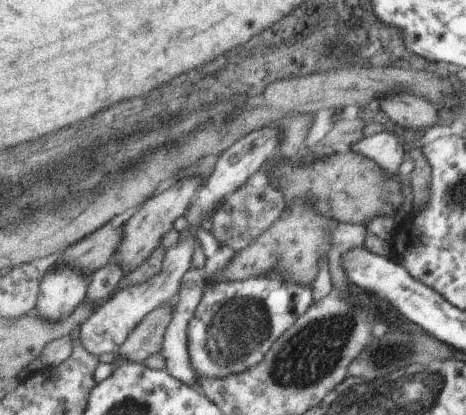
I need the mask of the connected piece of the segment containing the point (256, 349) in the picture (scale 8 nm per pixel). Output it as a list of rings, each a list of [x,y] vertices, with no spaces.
[[[183,215],[176,221],[174,228],[181,233],[194,233],[207,256],[204,276],[210,279],[210,289],[205,293],[189,327],[189,350],[193,368],[200,376],[207,378],[229,378],[252,370],[265,361],[266,354],[273,349],[273,345],[314,303],[312,285],[290,282],[284,273],[278,278],[252,278],[244,282],[216,284],[217,273],[228,267],[238,252],[230,246],[223,246],[209,227],[188,231],[191,224]]]

